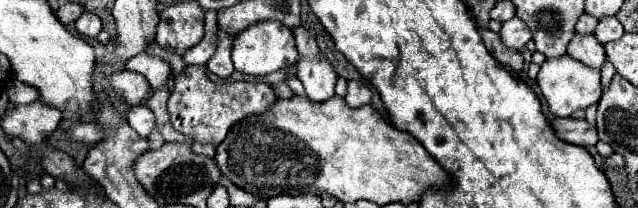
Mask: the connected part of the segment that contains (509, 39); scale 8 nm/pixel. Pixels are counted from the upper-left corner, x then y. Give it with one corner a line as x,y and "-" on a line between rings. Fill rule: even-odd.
512,17
510,21
502,23
500,37
502,37
502,43
506,47
520,51
532,39
532,33
530,33
530,29
526,27
526,23
520,17

